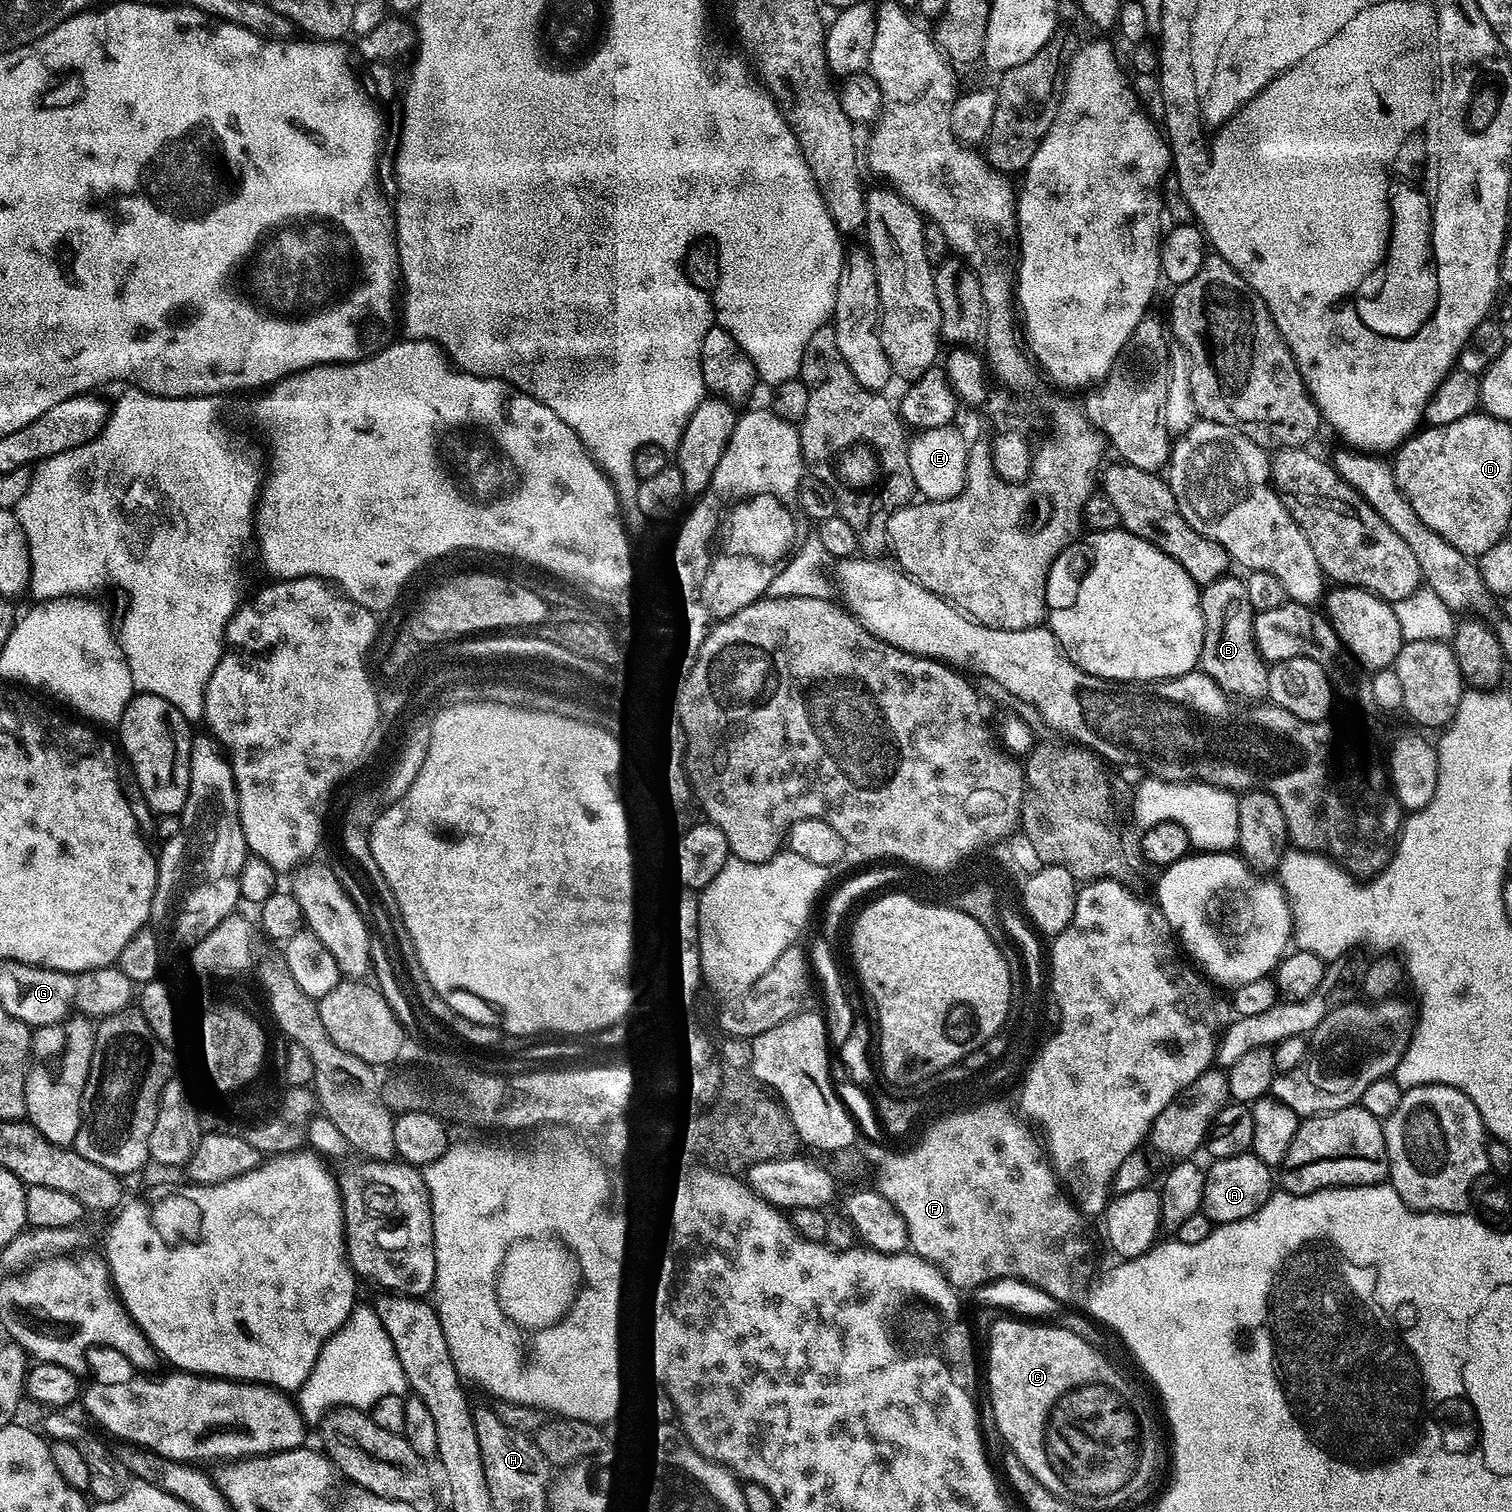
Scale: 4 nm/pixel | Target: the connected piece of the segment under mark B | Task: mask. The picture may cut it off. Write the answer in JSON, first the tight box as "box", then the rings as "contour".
{"box":[1199,575,1269,701],"contour":[[[1220,575],[1201,587],[1203,648],[1199,667],[1225,692],[1225,695],[1263,701],[1267,699],[1269,692],[1269,667],[1259,656],[1254,644],[1252,636],[1254,609],[1248,598],[1245,579],[1241,575],[1239,577],[1232,575]]]}

